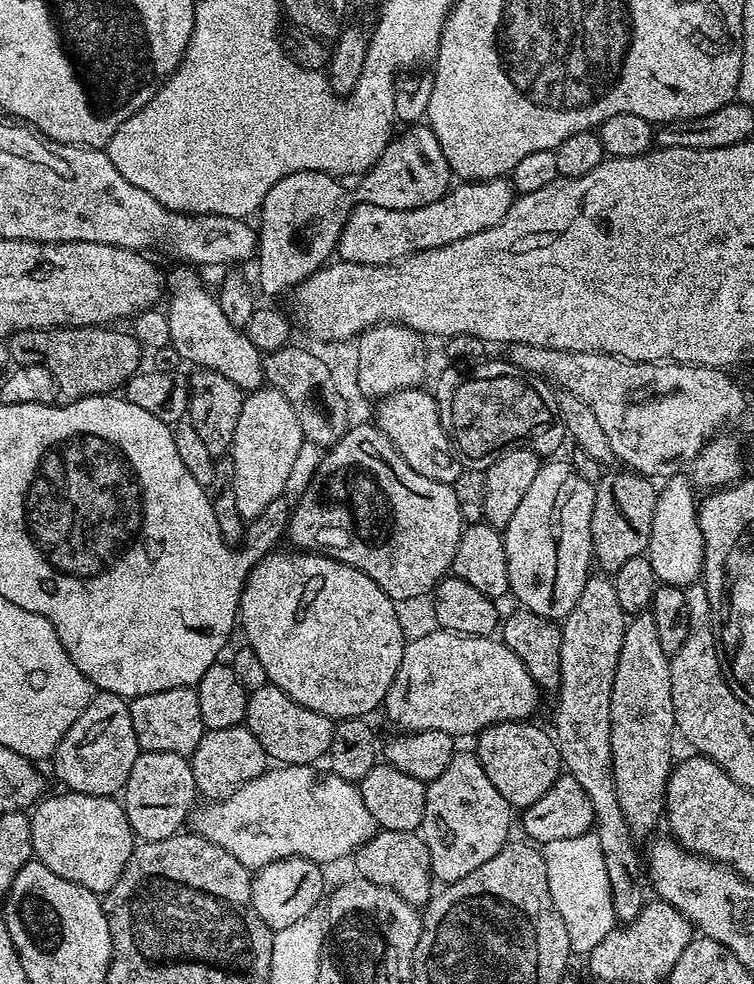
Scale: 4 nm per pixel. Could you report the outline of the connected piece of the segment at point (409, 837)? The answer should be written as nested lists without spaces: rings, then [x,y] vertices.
[[[378,830],[361,848],[356,849],[354,861],[356,860],[355,875],[366,882],[374,882],[374,886],[382,886],[398,898],[402,898],[407,904],[413,906],[427,905],[434,895],[434,877],[430,866],[430,850],[426,846],[423,835],[419,831],[403,832],[402,830]]]

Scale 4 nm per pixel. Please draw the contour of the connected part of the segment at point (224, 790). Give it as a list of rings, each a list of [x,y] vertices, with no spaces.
[[[247,725],[211,728],[205,734],[189,759],[197,793],[207,801],[225,800],[242,785],[263,773],[268,759],[261,743]]]

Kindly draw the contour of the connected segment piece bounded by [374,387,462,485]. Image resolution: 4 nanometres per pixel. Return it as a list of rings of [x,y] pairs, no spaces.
[[[423,387],[407,388],[383,397],[376,410],[374,408],[374,423],[387,434],[402,458],[406,458],[410,470],[418,470],[418,474],[426,474],[426,478],[453,485],[462,471],[462,460],[448,435],[435,395],[424,391]]]

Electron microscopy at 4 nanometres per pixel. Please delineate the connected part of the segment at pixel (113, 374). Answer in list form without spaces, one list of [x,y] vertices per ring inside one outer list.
[[[116,326],[94,328],[35,328],[22,330],[6,341],[12,364],[46,366],[58,386],[57,401],[72,404],[87,396],[103,396],[123,389],[130,377],[141,371],[142,349],[131,331],[119,332]]]

